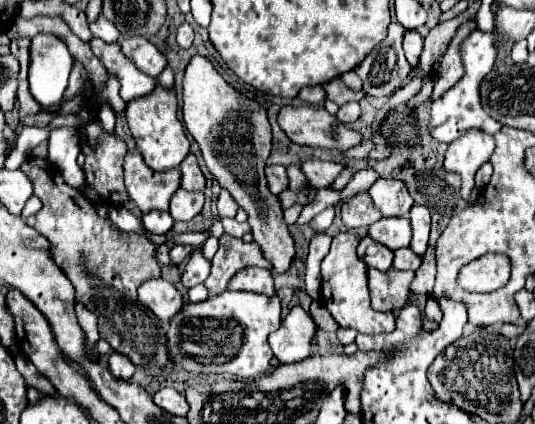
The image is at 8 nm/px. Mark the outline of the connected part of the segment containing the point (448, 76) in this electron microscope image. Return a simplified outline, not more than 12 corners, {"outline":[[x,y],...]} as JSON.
{"outline":[[475,21],[457,29],[435,75],[433,99],[441,97],[463,77],[461,39]]}

